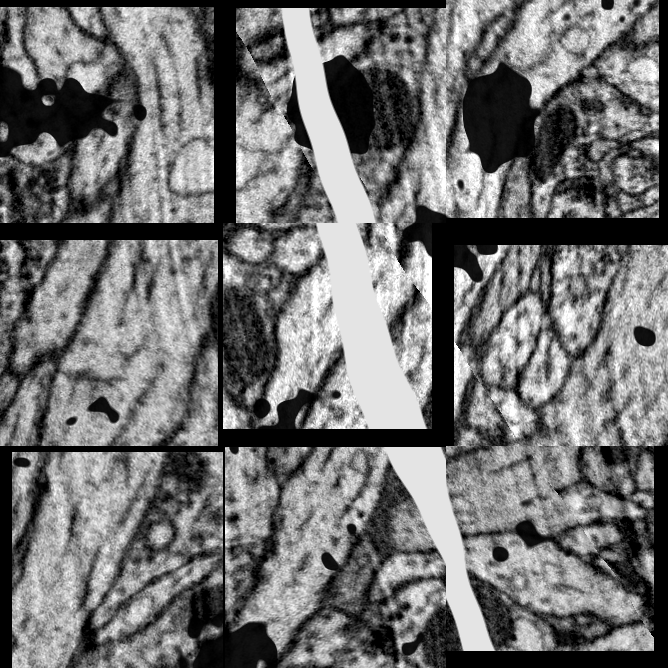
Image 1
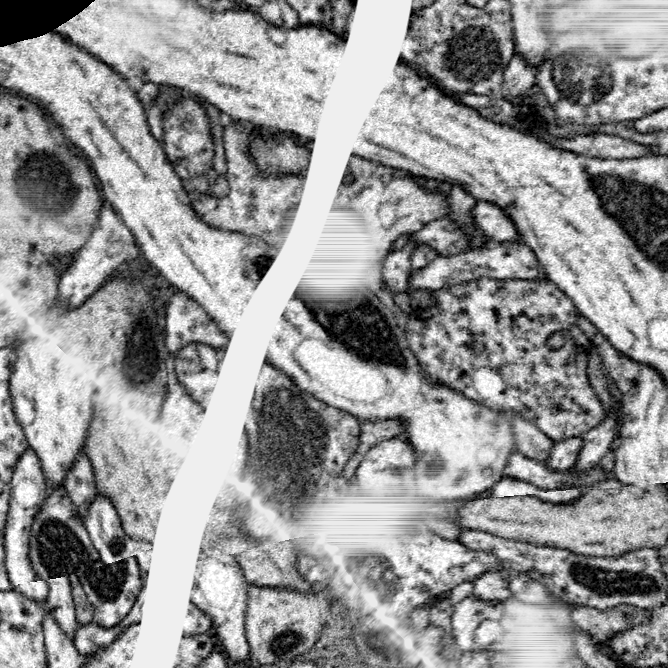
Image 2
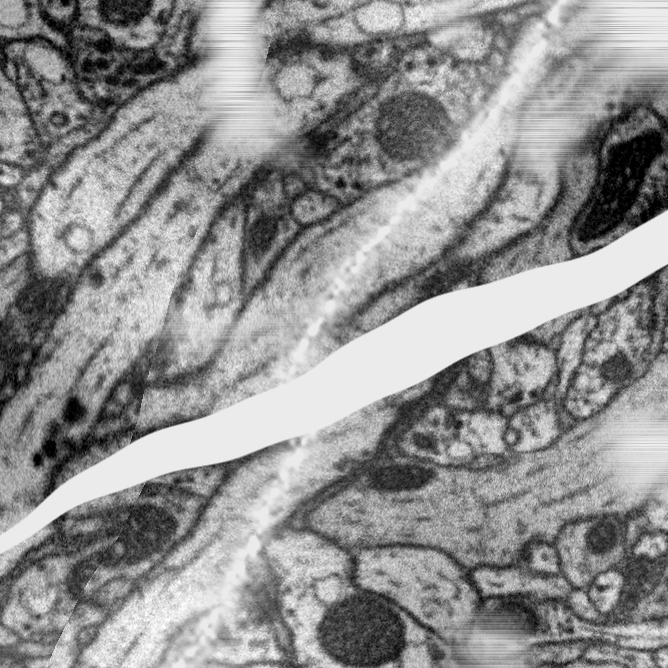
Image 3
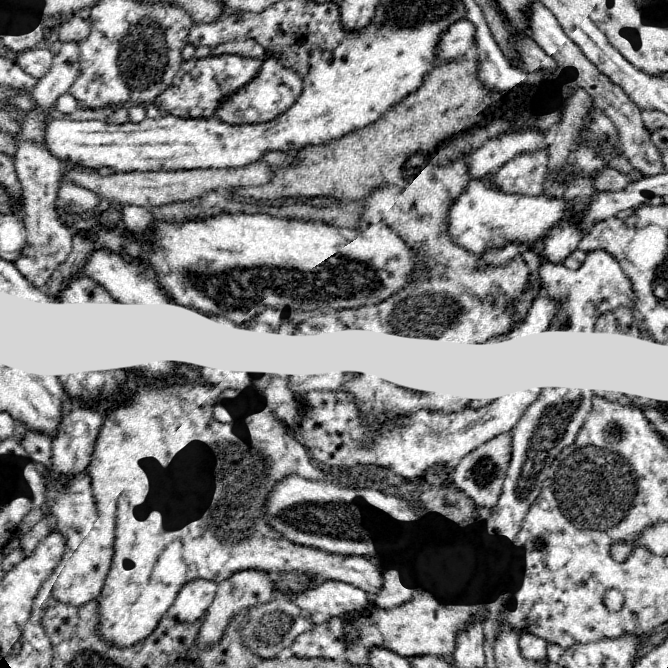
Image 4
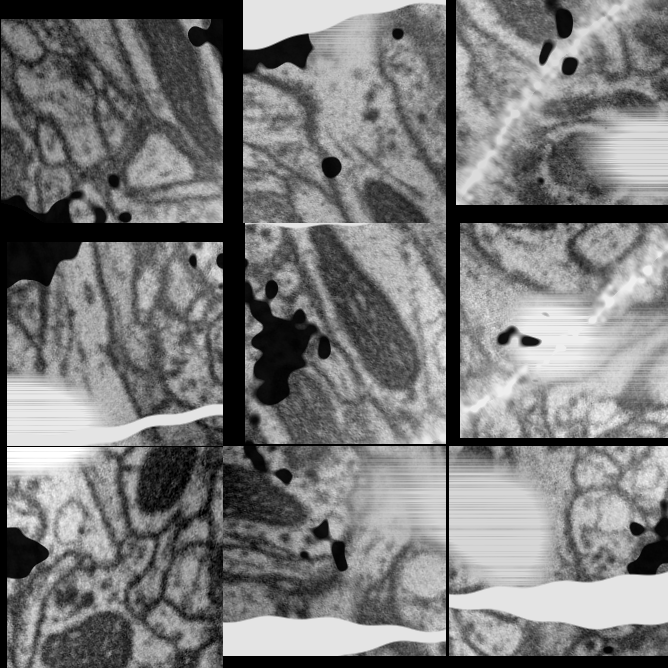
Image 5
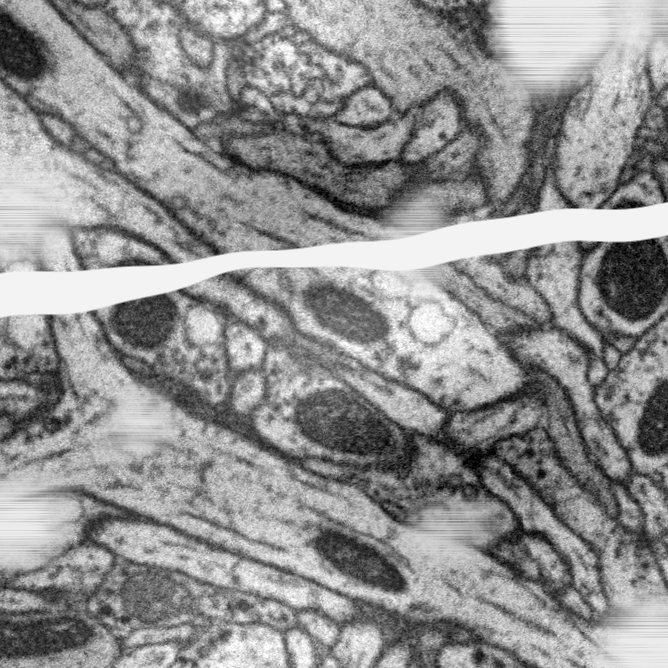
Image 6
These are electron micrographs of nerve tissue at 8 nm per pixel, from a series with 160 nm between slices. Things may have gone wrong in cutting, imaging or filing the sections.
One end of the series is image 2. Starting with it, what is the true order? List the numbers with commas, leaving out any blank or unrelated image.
2, 3, 1, 6, 5, 4

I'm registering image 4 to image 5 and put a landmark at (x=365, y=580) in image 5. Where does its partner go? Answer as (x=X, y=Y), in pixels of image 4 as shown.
(x=80, y=442)

